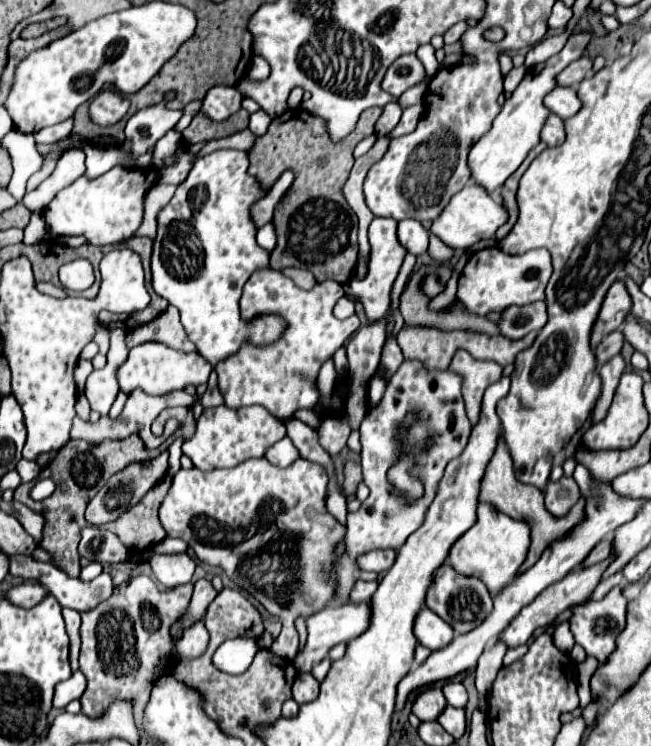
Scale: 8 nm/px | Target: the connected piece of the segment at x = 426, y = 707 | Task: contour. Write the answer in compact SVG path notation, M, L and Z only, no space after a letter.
M431 687L415 699L413 713L419 717L419 721L435 721L443 713L445 707L447 707L447 701L445 701L441 689Z

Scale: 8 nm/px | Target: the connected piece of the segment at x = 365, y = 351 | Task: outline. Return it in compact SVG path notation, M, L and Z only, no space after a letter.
M385 319L361 327L347 343L349 397L344 416L347 417L351 429L359 429L367 413L367 385L369 379L373 377L373 371L377 371L379 367L383 345L385 345Z

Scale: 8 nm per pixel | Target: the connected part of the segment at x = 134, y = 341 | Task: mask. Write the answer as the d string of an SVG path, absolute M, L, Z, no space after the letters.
M171 305L151 323L145 323L127 333L129 347L135 347L145 341L161 341L177 351L189 351L189 353L197 351L197 347L189 341L189 337L185 337L183 325L179 323L179 317L177 317L177 309Z

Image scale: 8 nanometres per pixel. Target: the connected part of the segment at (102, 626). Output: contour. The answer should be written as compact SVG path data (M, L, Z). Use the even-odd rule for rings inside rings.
M133 577L127 585L121 585L113 591L113 595L103 601L101 605L97 605L91 611L81 613L81 655L79 655L79 665L83 675L87 677L87 689L81 695L81 713L97 719L103 717L103 713L115 703L115 701L131 701L133 705L133 715L135 715L135 723L139 725L139 729L143 729L143 711L145 705L149 703L149 695L153 689L153 681L155 681L155 671L161 665L161 661L165 659L167 665L175 667L179 661L183 659L195 659L201 657L209 645L209 631L205 627L203 621L193 623L191 627L183 629L181 639L173 639L171 635L171 625L175 621L179 621L189 607L191 601L191 593L193 593L193 583L187 585L179 585L175 589L169 591L159 591L157 585L145 577Z

